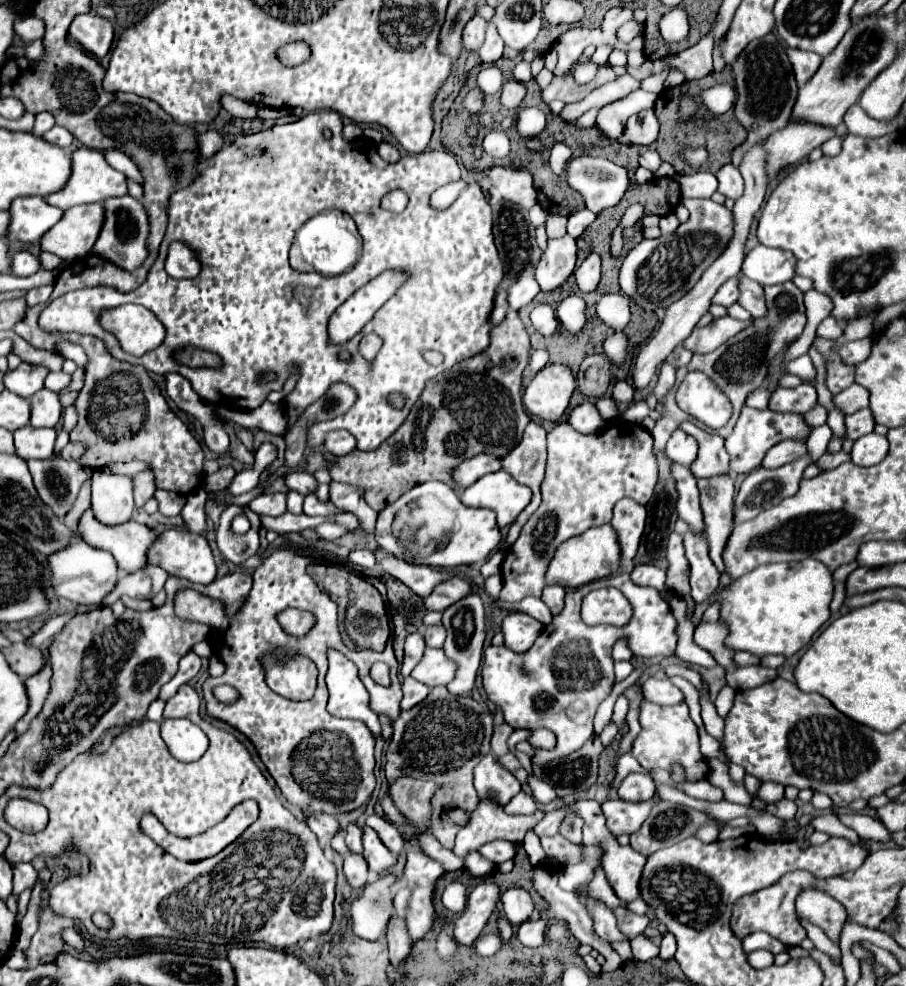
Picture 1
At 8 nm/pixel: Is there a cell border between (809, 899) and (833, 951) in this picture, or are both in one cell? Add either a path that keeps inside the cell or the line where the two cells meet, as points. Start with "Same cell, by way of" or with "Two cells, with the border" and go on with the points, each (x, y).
Two cells, with the border (801, 921), (810, 922), (810, 924), (818, 926), (835, 945), (839, 945)

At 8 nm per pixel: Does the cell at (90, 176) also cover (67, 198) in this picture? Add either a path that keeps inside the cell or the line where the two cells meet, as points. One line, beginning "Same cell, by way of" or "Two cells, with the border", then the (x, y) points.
Same cell, by way of (83, 190)

